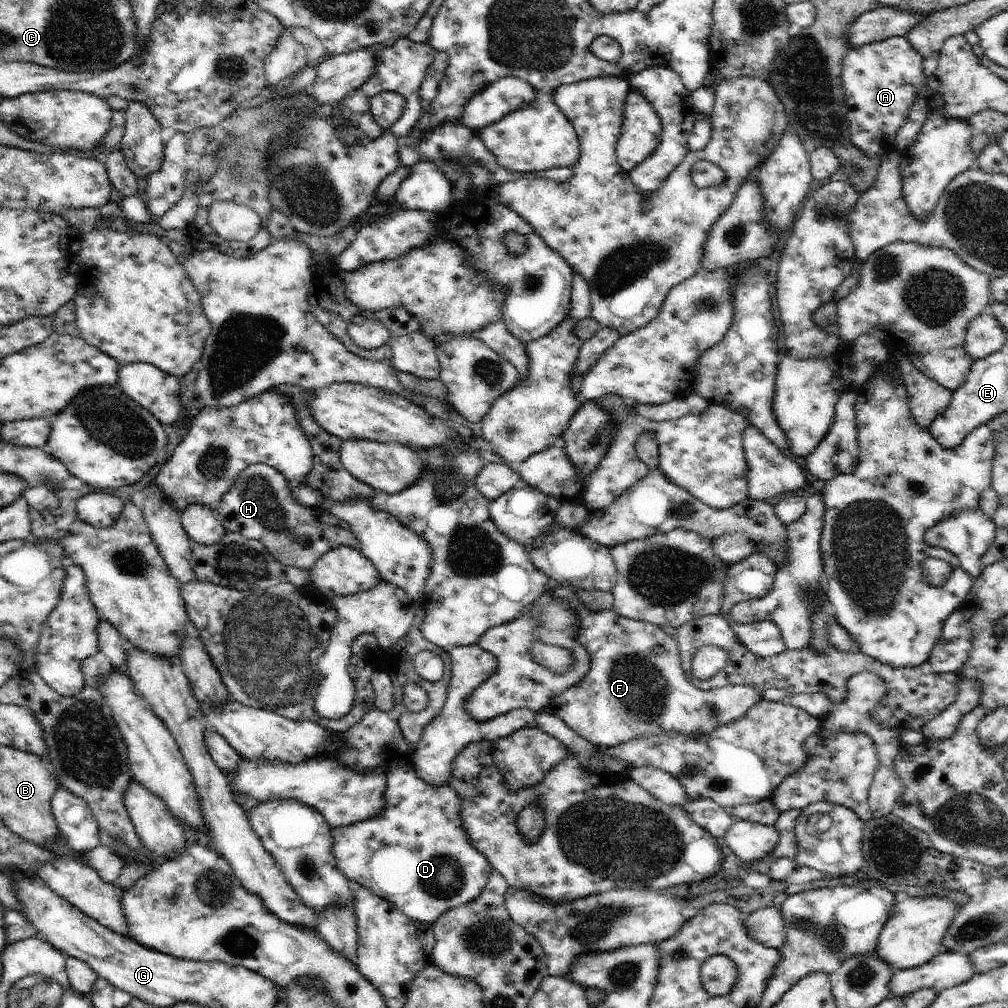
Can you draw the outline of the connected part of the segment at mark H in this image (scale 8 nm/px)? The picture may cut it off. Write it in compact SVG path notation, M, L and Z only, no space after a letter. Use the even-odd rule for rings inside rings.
M263 462L252 464L240 472L234 486L222 496L215 511L227 531L263 542L282 566L309 571L324 554L340 546L362 552L350 524L322 508L306 508L296 504L286 477Z

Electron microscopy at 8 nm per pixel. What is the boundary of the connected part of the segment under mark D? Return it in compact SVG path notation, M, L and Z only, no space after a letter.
M411 766L410 769L396 768L394 772L386 775L387 777L387 789L384 793L385 807L384 810L378 816L370 818L370 820L365 820L364 822L357 822L356 824L351 824L348 826L343 826L342 828L331 828L332 833L332 856L336 858L336 868L340 869L340 872L348 878L349 881L361 884L362 886L368 887L376 896L388 900L400 908L400 910L412 920L418 920L420 922L425 922L428 924L435 923L440 914L452 910L452 908L458 908L458 906L464 906L468 902L474 902L484 884L486 884L490 872L492 872L493 866L487 862L487 858L474 848L473 842L466 834L464 828L464 823L466 822L463 817L462 807L464 806L464 800L454 788L450 788L447 784L444 786L430 786L427 782L424 782L418 775L415 769Z

